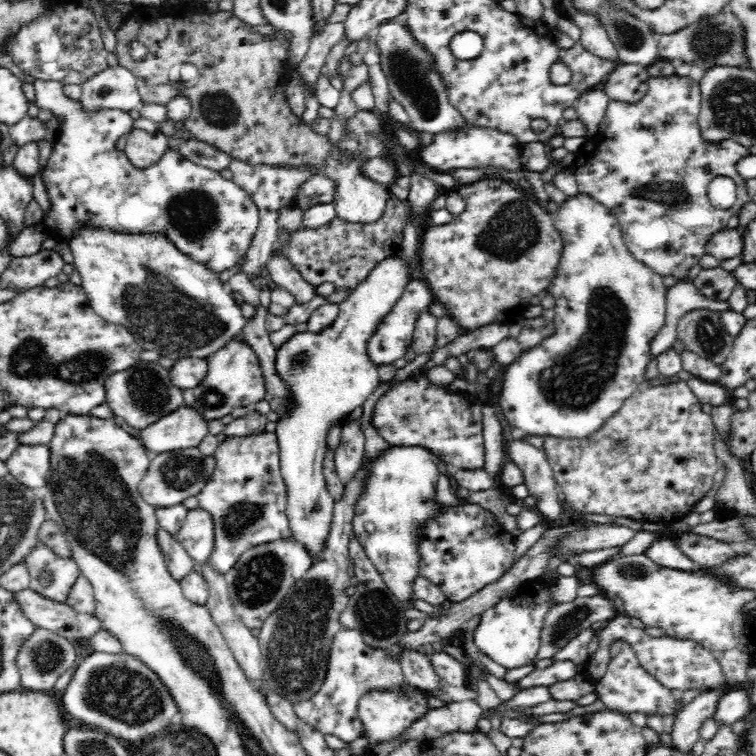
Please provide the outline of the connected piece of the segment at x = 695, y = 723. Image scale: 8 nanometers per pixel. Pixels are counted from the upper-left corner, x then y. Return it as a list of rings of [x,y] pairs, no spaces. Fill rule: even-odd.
[[[718,689],[702,691],[675,715],[670,735],[673,745],[680,752],[692,752],[694,744],[700,740],[701,722],[704,719],[713,718],[723,693],[724,691],[718,691]]]

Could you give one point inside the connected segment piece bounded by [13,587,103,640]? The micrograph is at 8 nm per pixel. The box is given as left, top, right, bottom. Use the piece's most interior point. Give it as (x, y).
(60, 618)

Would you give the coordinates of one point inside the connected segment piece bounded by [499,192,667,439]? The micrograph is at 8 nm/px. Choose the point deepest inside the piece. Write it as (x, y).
(609, 305)

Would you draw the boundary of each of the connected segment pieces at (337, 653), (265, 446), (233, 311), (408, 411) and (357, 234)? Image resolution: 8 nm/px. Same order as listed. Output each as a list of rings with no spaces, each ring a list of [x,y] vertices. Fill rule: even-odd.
[[[342,628],[334,636],[327,674],[320,690],[309,700],[296,702],[293,708],[298,718],[323,735],[332,734],[342,742],[349,743],[365,737],[365,728],[358,718],[358,702],[366,691],[372,689],[398,691],[404,695],[418,690],[407,682],[400,663],[392,659],[386,649],[368,646],[361,632],[356,629]]]
[[[275,432],[244,437],[226,437],[215,452],[216,468],[198,494],[199,508],[210,513],[214,523],[214,548],[206,564],[226,575],[238,563],[241,554],[258,544],[268,544],[293,536],[287,514],[287,487],[279,468],[279,445]]]
[[[83,225],[67,243],[74,257],[73,266],[77,268],[82,279],[81,287],[87,295],[87,300],[94,309],[94,312],[106,320],[106,322],[125,326],[143,349],[158,350],[160,357],[166,356],[166,358],[172,358],[175,361],[178,358],[186,357],[206,359],[225,347],[246,326],[247,319],[240,309],[241,305],[236,303],[227,285],[220,282],[219,273],[212,272],[207,266],[199,264],[199,262],[192,260],[189,256],[180,252],[174,246],[174,243],[170,242],[164,234],[120,234],[108,229],[96,229],[96,227],[90,227],[90,225]]]
[[[419,369],[405,380],[393,383],[375,404],[371,424],[390,445],[422,446],[458,469],[484,469],[486,454],[480,405],[450,391],[449,385],[433,385],[427,374]]]
[[[391,195],[386,210],[378,219],[376,223],[350,223],[336,216],[320,228],[291,232],[288,242],[277,243],[273,253],[290,259],[303,278],[316,287],[323,282],[332,282],[336,289],[354,290],[384,258],[400,252],[404,238],[402,226],[406,221],[411,221],[416,227],[416,221],[409,216],[407,201]]]

